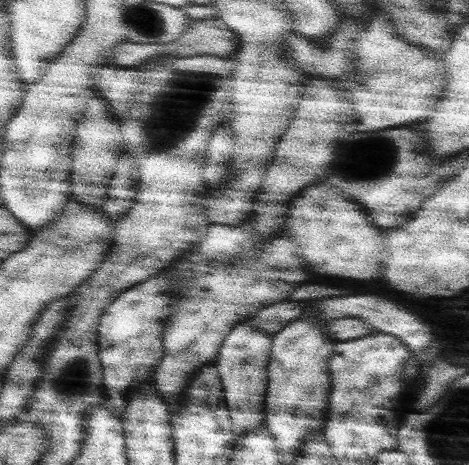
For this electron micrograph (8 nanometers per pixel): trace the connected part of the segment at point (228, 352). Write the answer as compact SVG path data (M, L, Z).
M249 320L239 322L220 348L220 358L216 360L219 376L223 377L224 392L227 393L227 406L232 410L232 424L236 426L236 443L242 437L246 428L260 426L264 420L264 410L267 408L267 394L271 378L268 376L272 344L275 343L272 332L260 331L254 328Z

